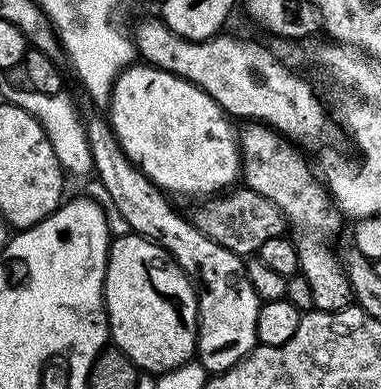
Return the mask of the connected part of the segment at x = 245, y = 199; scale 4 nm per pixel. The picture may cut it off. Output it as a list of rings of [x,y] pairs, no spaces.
[[[244,187],[237,188],[202,200],[198,204],[201,206],[191,213],[191,220],[196,229],[207,235],[207,239],[215,239],[219,247],[227,247],[227,251],[245,259],[256,255],[267,239],[286,236],[287,226],[285,216],[275,203],[271,203],[271,199],[263,199],[263,195]]]

